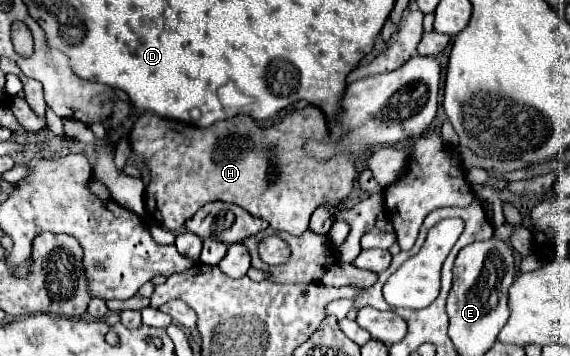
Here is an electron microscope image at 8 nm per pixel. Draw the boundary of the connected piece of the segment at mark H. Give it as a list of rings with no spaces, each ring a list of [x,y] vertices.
[[[314,105],[264,129],[250,115],[236,115],[202,129],[146,111],[134,123],[128,141],[150,169],[146,209],[160,227],[170,231],[178,231],[204,203],[226,201],[258,219],[266,219],[278,231],[302,235],[312,211],[322,203],[338,205],[348,197],[358,175],[348,151],[324,161],[306,153],[308,141],[332,141],[328,121]]]

